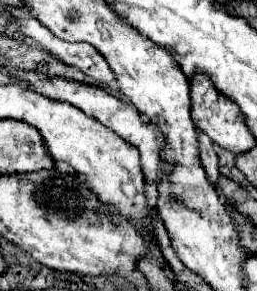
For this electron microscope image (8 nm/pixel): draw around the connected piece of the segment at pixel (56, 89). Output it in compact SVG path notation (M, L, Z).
M20 69L18 79L24 81L26 85L30 85L30 89L34 89L36 93L48 95L48 97L58 99L58 101L66 101L70 105L76 105L80 111L84 111L86 115L98 119L102 125L106 125L116 135L120 135L124 141L134 145L140 151L140 161L142 161L142 171L144 171L146 183L148 185L156 185L158 177L162 175L162 167L164 167L164 161L160 157L160 147L162 147L164 139L162 139L162 133L160 133L160 129L156 125L142 121L142 117L136 111L136 107L112 97L110 93L106 93L100 87L86 85L86 83L76 83L76 81L68 81L68 79L60 79L60 77L48 77L44 73L36 73L36 71L22 71Z

